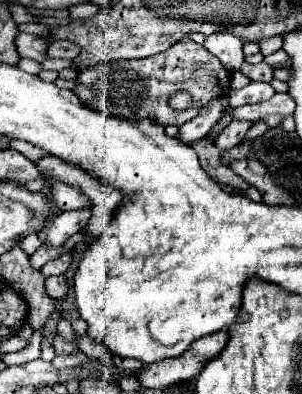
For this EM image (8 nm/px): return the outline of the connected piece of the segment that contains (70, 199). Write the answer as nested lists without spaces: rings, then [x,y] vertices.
[[[44,172],[44,178],[52,184],[52,194],[54,194],[54,204],[60,208],[60,210],[78,210],[78,208],[90,208],[92,202],[82,194],[78,192],[76,188],[64,184],[64,182],[58,182],[54,180],[50,174]]]

